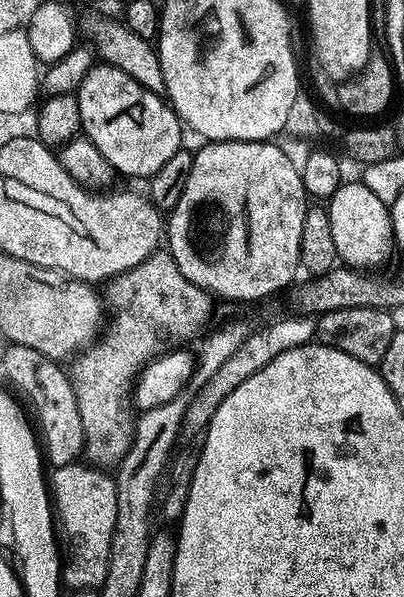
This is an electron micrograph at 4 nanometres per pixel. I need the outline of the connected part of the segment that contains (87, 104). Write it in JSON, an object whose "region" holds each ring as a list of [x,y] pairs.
{"region":[[[95,65],[90,69],[89,74],[83,77],[81,86],[77,88],[75,94],[79,101],[79,117],[84,138],[91,140],[95,149],[99,149],[103,157],[107,157],[107,161],[118,176],[145,175],[144,177],[151,177],[176,151],[182,150],[183,124],[177,118],[177,114],[158,92],[148,91],[127,73],[108,65]]]}

